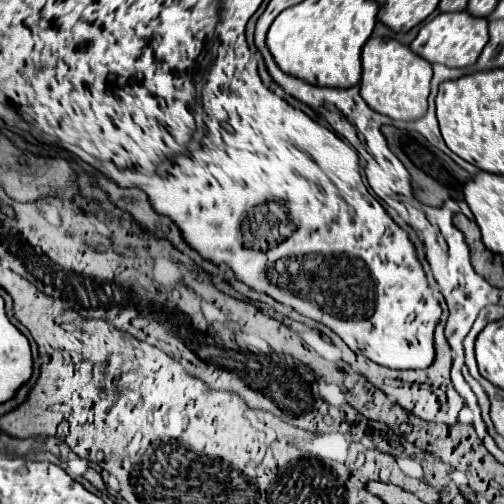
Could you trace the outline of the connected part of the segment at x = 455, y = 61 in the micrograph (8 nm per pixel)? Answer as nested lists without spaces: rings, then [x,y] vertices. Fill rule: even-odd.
[[[446,12],[434,16],[430,22],[426,22],[416,40],[410,44],[410,50],[430,64],[444,64],[448,68],[464,68],[478,60],[482,48],[488,44],[488,20],[486,18],[474,18],[468,12]]]

